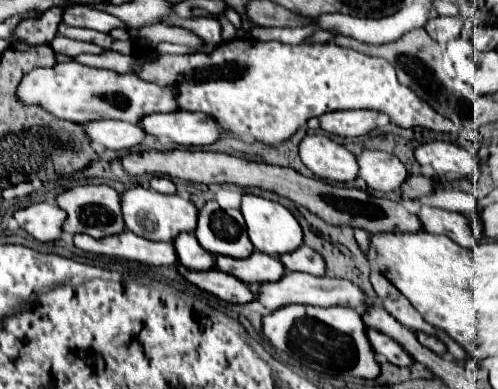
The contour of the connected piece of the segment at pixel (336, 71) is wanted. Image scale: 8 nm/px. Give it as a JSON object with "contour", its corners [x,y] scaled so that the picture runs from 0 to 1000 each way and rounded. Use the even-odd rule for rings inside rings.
{"contour":[[[466,100],[446,111],[422,141],[386,136],[386,141],[325,141],[317,157],[297,162],[273,188],[297,208],[317,219],[361,219],[357,270],[373,285],[402,285],[438,306],[438,316],[458,342],[506,342],[526,368],[562,368],[582,357],[602,321],[610,321],[622,301],[643,301],[663,285],[695,285],[719,275],[743,275],[743,285],[775,290],[791,321],[823,332],[823,326],[855,326],[867,337],[916,342],[928,326],[904,306],[892,306],[884,290],[867,285],[859,265],[851,265],[823,224],[811,224],[795,203],[791,172],[767,147],[739,147],[731,136],[679,121],[671,111],[643,116],[574,116],[562,105],[514,105],[498,100]]]}

